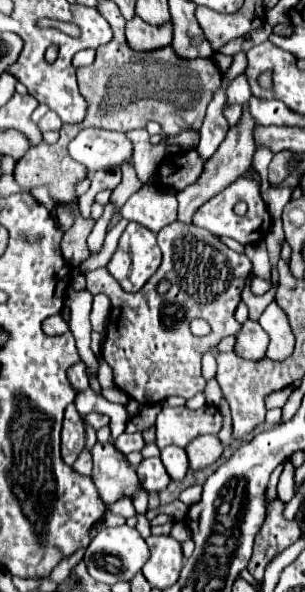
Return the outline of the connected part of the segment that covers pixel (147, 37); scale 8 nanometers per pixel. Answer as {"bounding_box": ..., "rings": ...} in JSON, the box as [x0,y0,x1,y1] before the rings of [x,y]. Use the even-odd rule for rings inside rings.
{"bounding_box":[126,17,172,51],"rings":[[[134,17],[126,23],[126,39],[136,51],[152,51],[164,47],[172,41],[172,23],[164,23],[164,27],[152,27],[146,21]]]}

